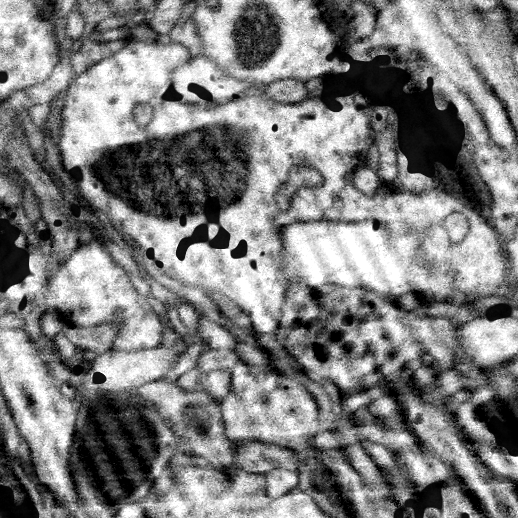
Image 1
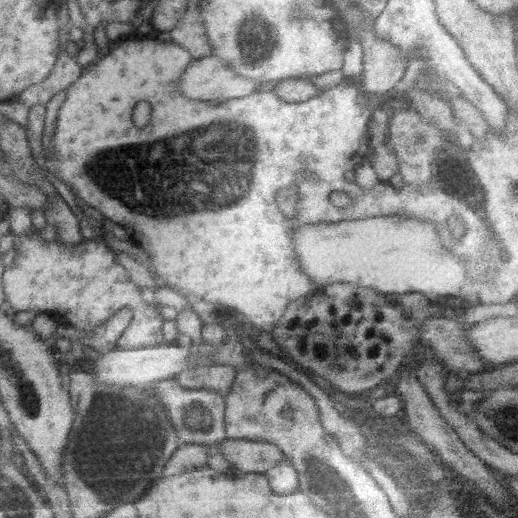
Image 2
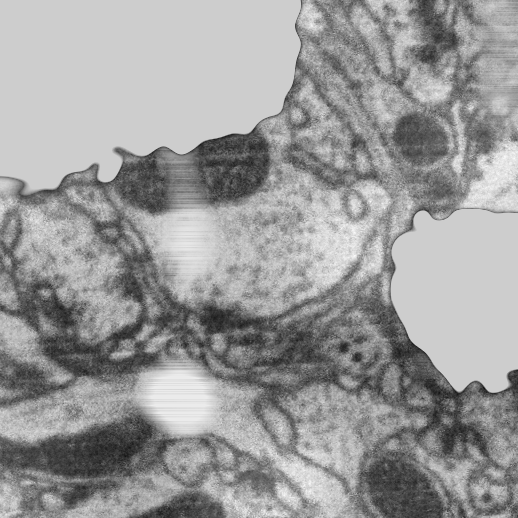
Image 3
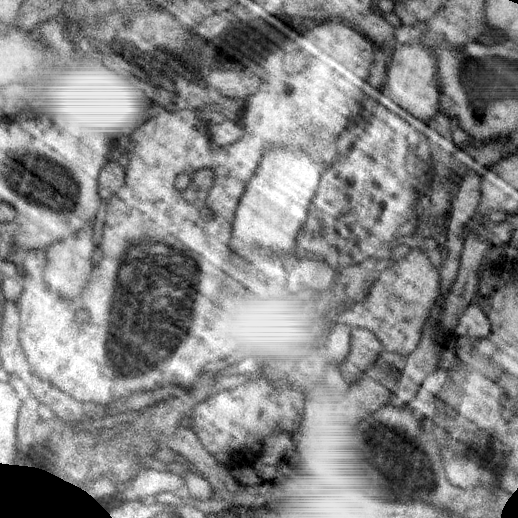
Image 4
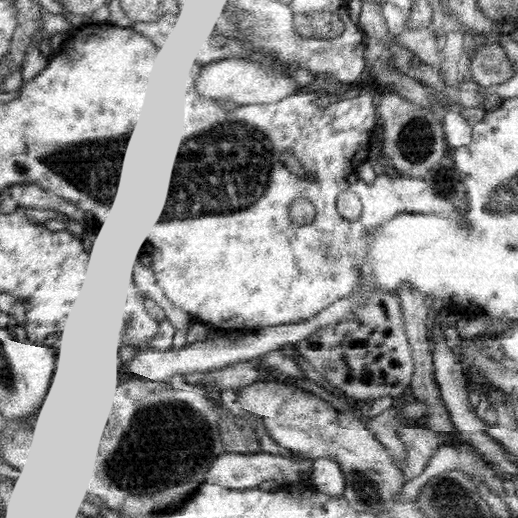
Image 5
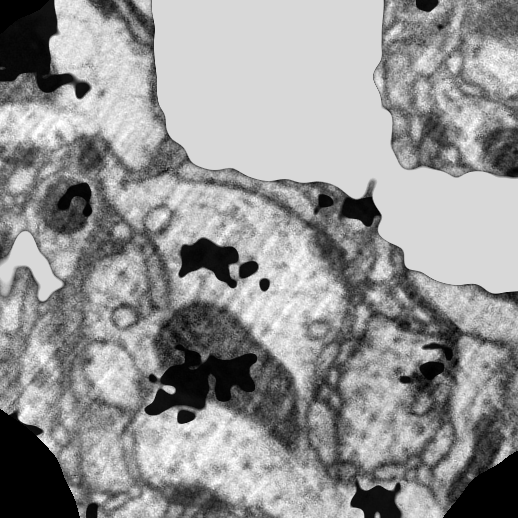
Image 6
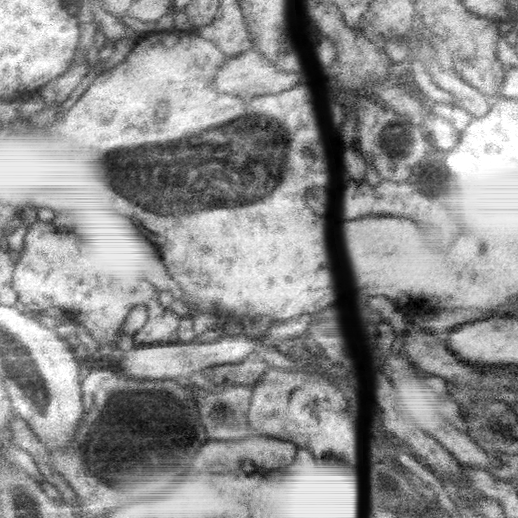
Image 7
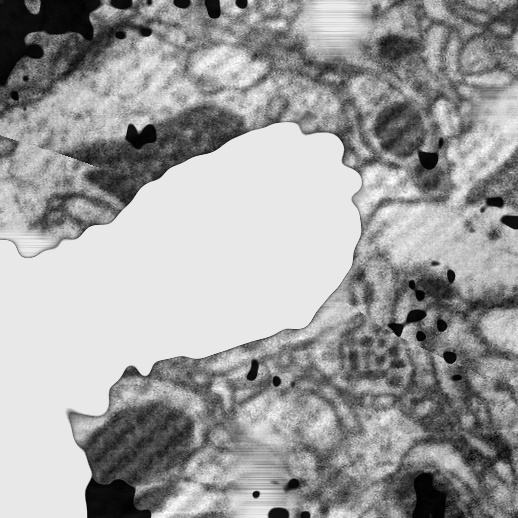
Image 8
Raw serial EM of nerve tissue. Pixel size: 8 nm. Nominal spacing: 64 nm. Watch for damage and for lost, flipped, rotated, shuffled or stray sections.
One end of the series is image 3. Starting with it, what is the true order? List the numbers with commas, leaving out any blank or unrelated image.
3, 6, 8, 5, 7, 2, 1, 4

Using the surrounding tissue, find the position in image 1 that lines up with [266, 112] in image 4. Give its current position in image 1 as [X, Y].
[399, 215]

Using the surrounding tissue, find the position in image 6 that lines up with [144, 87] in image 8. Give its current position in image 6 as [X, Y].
[188, 436]

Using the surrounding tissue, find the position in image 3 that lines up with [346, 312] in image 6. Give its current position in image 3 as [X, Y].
[164, 296]

